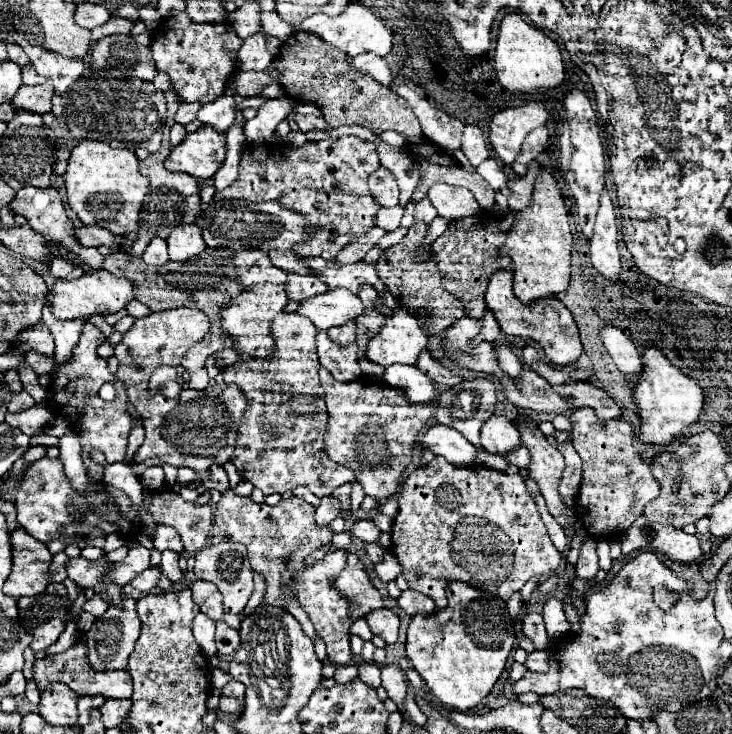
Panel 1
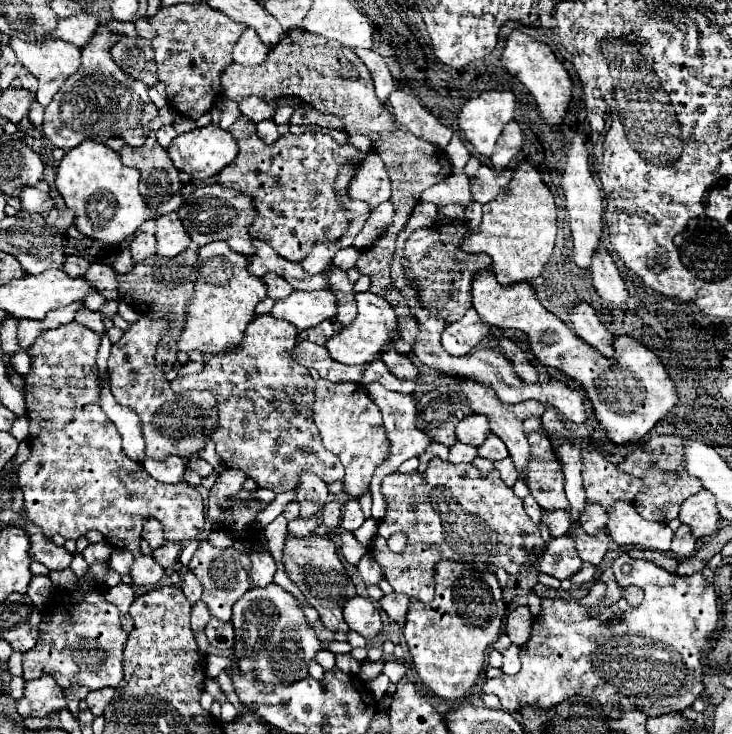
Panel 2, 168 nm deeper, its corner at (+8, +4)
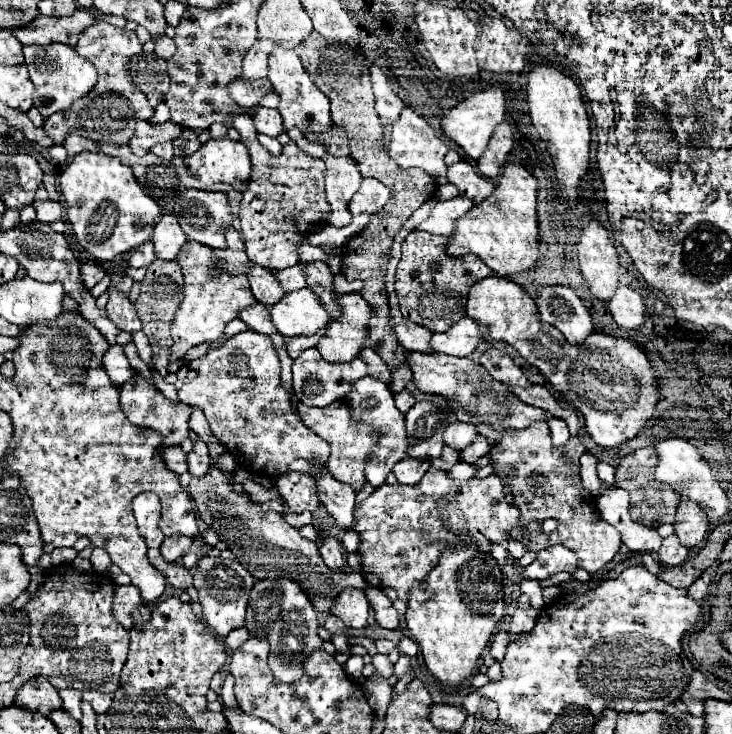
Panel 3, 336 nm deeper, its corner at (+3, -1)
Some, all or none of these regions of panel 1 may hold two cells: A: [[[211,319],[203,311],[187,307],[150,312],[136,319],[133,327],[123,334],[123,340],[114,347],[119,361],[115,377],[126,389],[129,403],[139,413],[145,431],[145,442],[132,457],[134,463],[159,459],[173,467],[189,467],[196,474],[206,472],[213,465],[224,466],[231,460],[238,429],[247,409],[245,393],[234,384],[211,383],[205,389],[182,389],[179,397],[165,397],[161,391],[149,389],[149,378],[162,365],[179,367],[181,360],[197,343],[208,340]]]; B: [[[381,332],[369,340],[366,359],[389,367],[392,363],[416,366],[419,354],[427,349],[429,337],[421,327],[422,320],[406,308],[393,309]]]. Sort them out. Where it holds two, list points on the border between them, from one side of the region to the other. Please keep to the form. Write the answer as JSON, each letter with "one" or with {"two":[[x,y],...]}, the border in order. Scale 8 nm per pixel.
{"A":"one","B":"one"}

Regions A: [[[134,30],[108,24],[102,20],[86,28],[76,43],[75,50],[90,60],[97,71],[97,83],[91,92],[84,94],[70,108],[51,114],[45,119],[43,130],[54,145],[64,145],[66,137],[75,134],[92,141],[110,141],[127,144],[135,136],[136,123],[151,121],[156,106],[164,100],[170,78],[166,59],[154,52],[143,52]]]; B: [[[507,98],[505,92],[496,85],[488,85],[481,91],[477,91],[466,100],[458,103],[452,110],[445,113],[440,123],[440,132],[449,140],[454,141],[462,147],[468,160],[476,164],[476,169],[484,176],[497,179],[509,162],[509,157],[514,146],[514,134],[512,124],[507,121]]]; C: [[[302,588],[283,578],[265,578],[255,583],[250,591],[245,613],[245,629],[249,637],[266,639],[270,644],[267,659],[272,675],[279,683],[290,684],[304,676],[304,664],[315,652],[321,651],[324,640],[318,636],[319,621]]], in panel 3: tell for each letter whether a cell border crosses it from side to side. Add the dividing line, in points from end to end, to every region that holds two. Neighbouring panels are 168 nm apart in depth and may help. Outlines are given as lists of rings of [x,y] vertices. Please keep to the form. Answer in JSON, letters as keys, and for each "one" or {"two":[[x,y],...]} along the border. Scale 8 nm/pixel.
{"A":{"two":[[142,50],[129,59],[128,71],[133,83],[154,108]]},"B":{"two":[[506,120],[493,130],[485,149],[474,162]]},"C":"one"}

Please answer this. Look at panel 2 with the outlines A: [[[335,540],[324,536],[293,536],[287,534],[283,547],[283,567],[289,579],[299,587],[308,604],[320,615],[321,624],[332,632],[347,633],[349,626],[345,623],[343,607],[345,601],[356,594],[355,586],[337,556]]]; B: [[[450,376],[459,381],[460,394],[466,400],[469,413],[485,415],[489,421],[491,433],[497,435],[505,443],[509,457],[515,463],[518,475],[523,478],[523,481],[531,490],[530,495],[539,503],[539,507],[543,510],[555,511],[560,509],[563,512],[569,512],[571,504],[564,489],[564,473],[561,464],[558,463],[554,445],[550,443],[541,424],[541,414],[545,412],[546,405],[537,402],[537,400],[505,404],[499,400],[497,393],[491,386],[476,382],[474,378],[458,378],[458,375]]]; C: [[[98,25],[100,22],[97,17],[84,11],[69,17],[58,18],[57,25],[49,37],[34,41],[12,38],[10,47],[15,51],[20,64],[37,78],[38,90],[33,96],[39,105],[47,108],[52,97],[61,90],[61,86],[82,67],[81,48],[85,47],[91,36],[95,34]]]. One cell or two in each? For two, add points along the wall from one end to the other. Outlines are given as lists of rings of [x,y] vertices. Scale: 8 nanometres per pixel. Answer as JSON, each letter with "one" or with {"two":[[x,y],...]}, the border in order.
{"A":"one","B":{"two":[[540,416],[530,415],[523,421],[529,456],[522,476]]},"C":{"two":[[49,36],[61,38],[80,50]]}}

